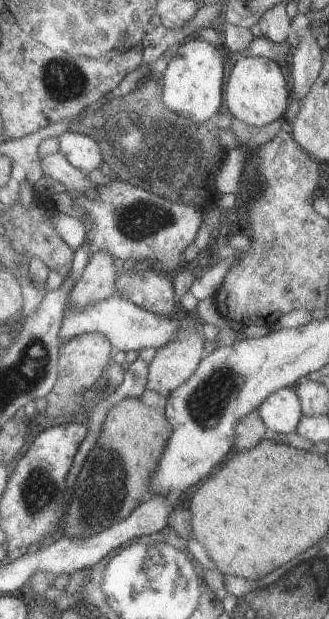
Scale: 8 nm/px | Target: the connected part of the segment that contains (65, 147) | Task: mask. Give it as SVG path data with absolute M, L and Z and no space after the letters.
M67 131L57 139L58 151L73 167L85 174L103 163L100 146L92 137L79 132Z

